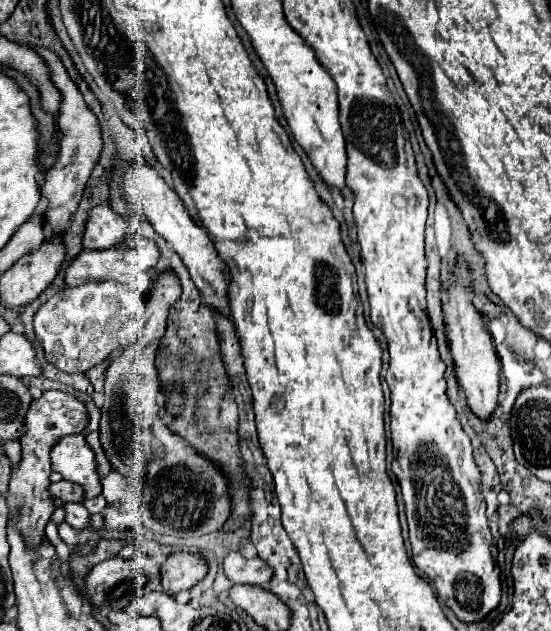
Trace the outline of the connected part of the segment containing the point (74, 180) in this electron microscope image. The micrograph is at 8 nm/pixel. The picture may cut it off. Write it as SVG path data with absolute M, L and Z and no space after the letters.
M30 45L48 65L50 69L50 79L56 85L56 89L62 95L62 103L60 103L60 115L58 115L58 127L62 133L62 141L60 141L60 157L56 161L56 165L46 173L46 183L42 187L44 195L48 197L48 209L46 209L46 223L50 225L50 231L54 235L60 235L66 231L68 223L70 223L70 215L76 211L80 199L82 199L82 191L84 185L94 169L94 165L100 159L102 153L102 135L100 135L100 123L96 119L96 115L88 109L88 105L84 103L82 93L78 91L76 83L68 77L60 57L50 51L50 49L42 49L38 45Z

